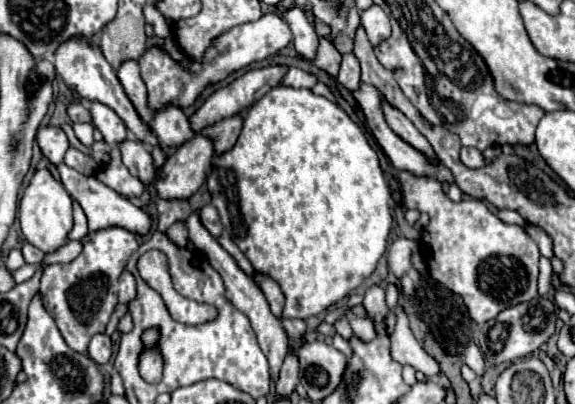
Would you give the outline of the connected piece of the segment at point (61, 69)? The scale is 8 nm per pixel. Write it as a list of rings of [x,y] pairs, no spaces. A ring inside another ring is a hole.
[[[70,39],[66,43],[62,43],[54,55],[54,65],[56,65],[56,71],[58,75],[64,79],[64,83],[72,89],[78,91],[78,95],[82,95],[84,99],[96,99],[104,105],[108,105],[110,109],[116,111],[116,115],[124,121],[126,129],[130,131],[130,137],[146,143],[146,145],[160,145],[154,129],[142,121],[142,117],[138,115],[138,111],[134,109],[132,101],[126,97],[126,91],[122,89],[118,77],[116,77],[116,71],[112,69],[112,65],[104,59],[102,51],[98,47],[92,47],[88,41],[84,39]]]

